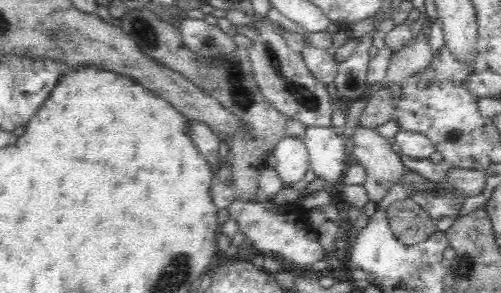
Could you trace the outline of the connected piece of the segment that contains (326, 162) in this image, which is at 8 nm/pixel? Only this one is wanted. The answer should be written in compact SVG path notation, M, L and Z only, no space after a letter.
M308 127L303 141L311 171L316 177L330 182L329 186L335 189L339 187L348 167L348 143L326 127Z

